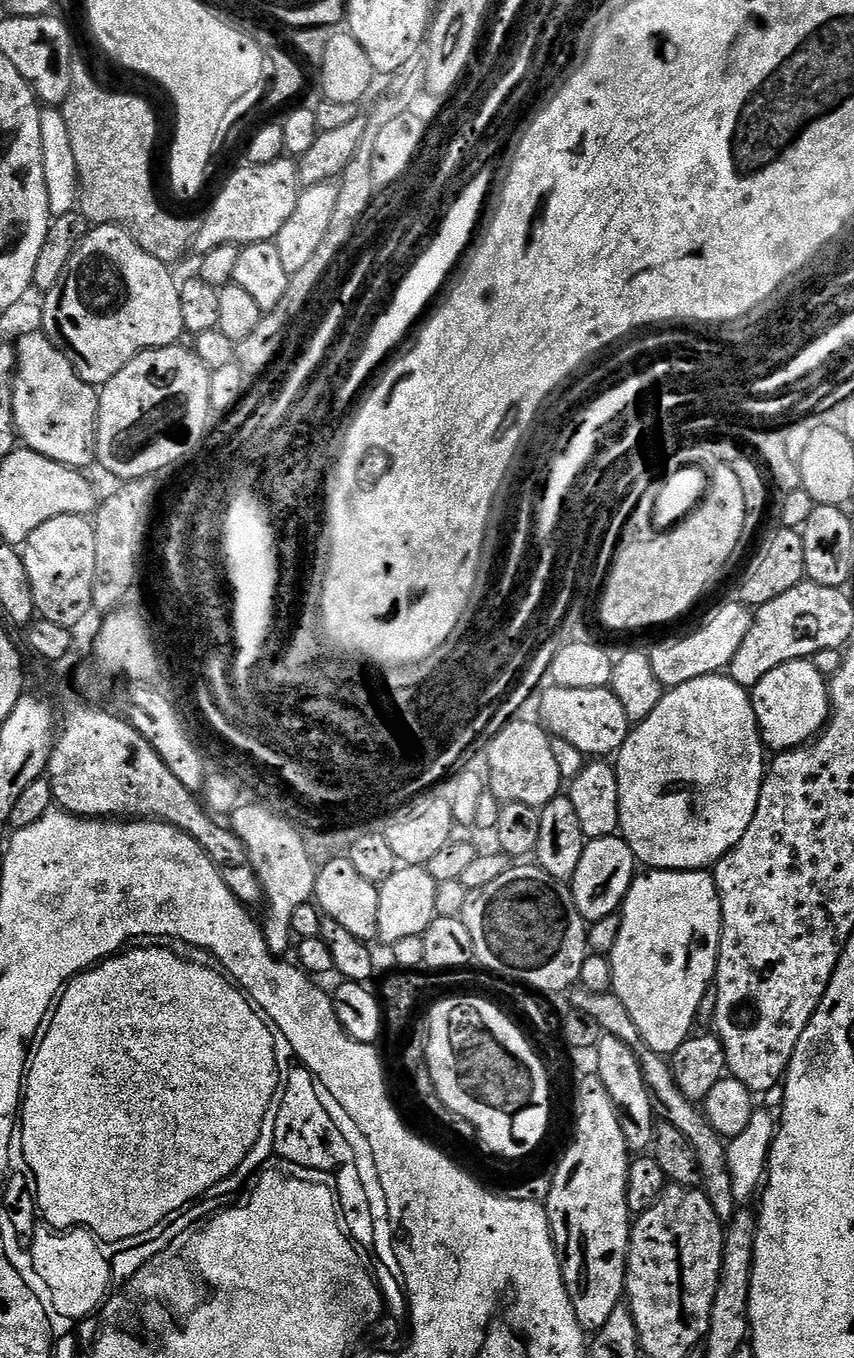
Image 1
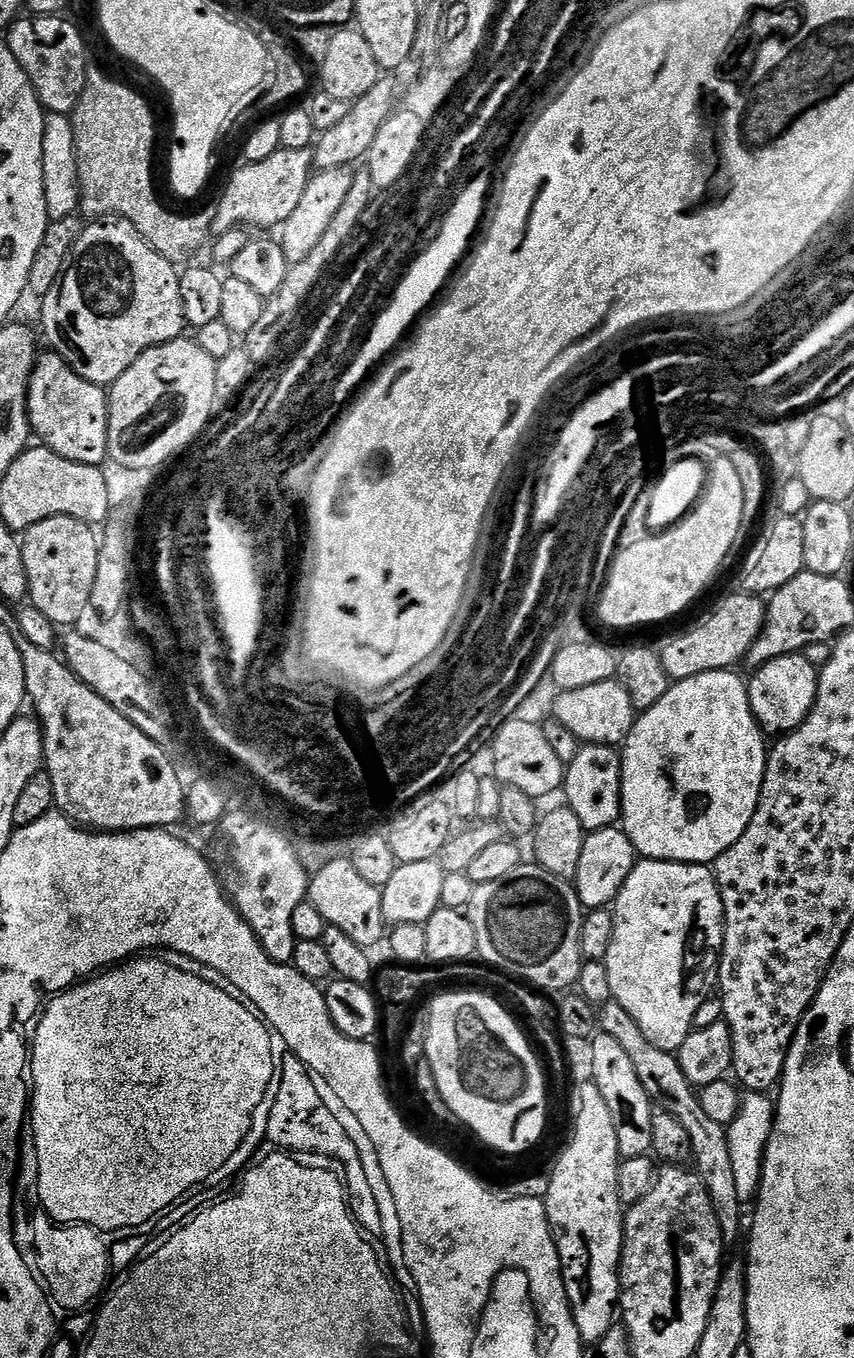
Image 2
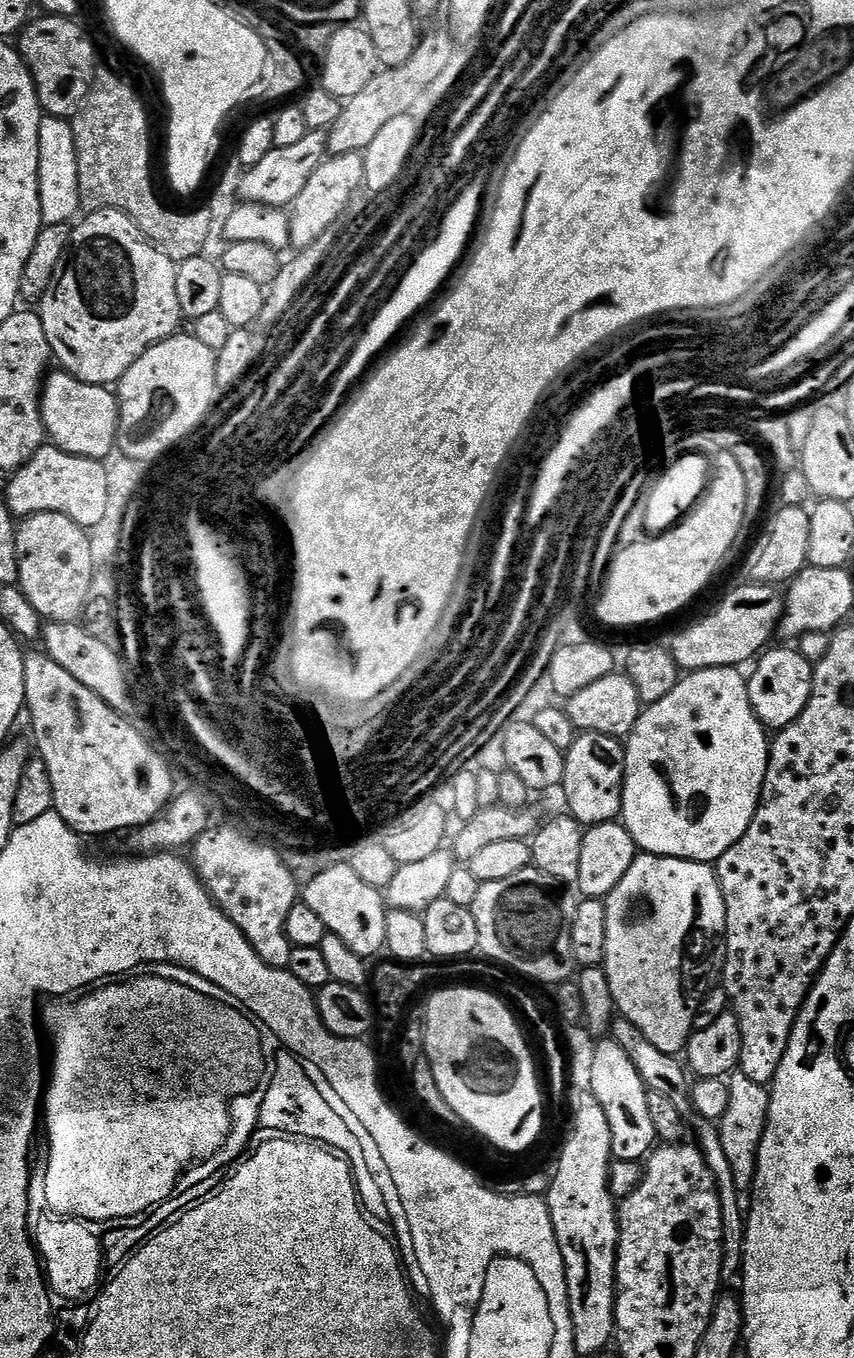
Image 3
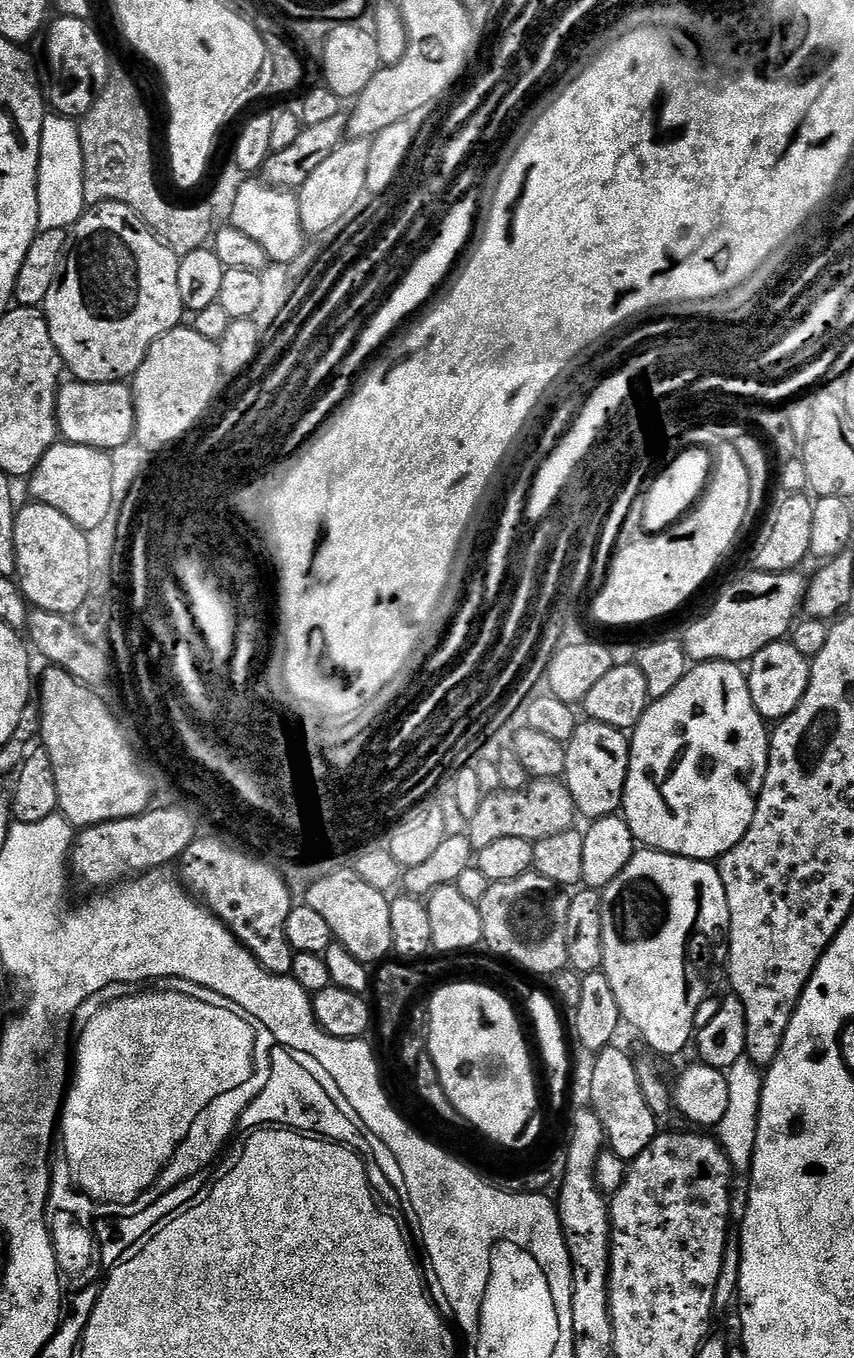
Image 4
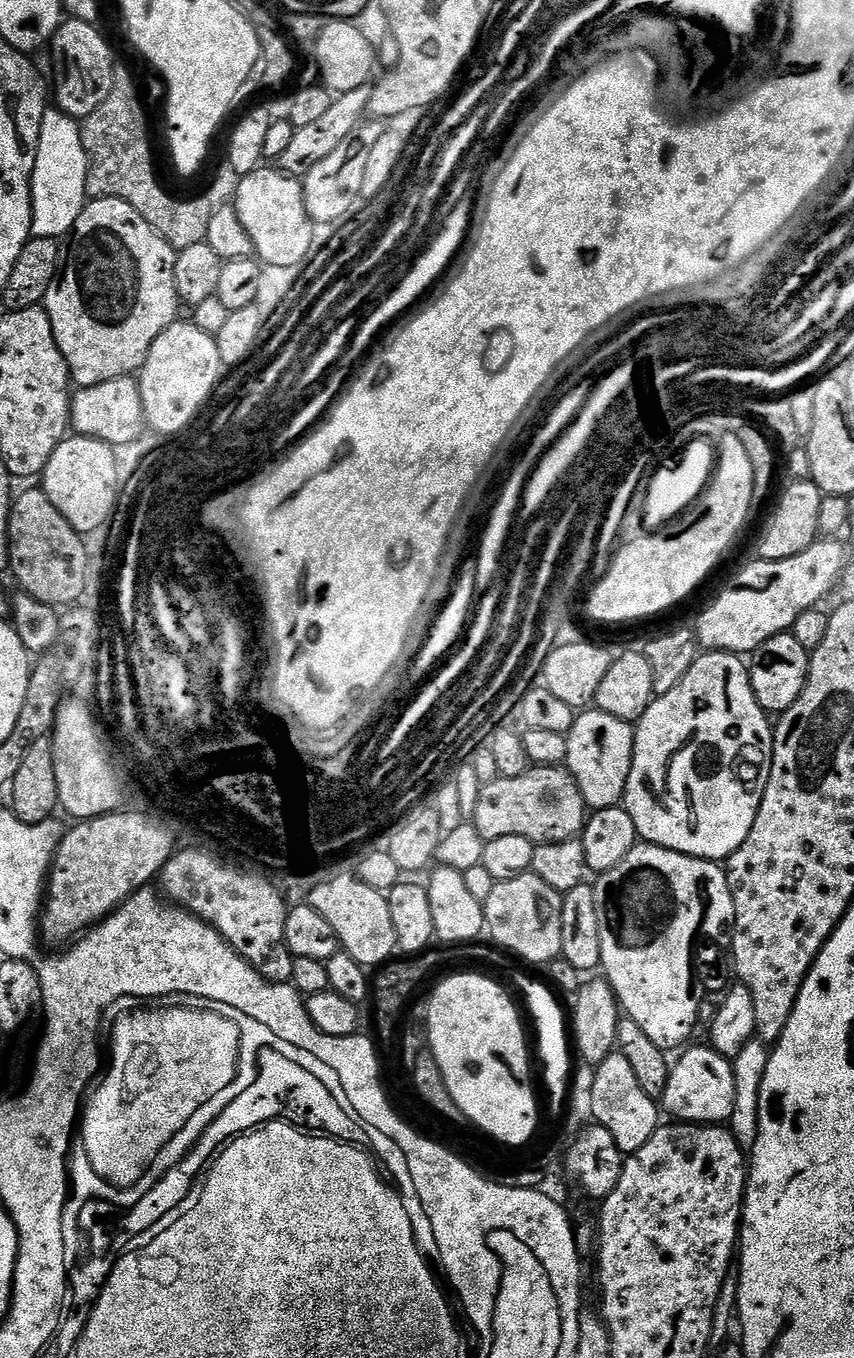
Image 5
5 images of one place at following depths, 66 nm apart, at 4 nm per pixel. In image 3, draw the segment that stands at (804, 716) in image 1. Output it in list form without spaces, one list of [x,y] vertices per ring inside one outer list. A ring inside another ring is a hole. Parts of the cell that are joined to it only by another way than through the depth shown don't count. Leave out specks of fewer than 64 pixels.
[[[772,646],[767,649],[755,661],[752,676],[747,677],[748,693],[750,694],[750,706],[755,710],[756,716],[761,724],[768,730],[779,730],[790,726],[812,697],[812,674],[814,665],[806,662],[802,654],[797,652],[795,647],[776,648]]]

